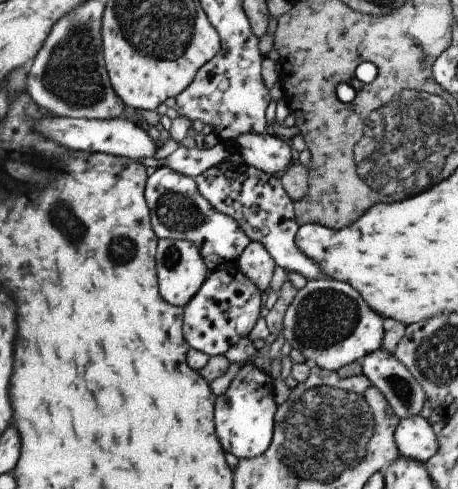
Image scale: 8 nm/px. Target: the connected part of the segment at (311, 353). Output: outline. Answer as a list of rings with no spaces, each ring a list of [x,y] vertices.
[[[330,278],[310,279],[301,289],[297,290],[294,300],[283,316],[283,331],[286,343],[296,348],[306,357],[306,363],[330,372],[337,372],[343,366],[361,361],[366,355],[378,350],[384,336],[384,319],[374,312],[362,295],[350,284]]]

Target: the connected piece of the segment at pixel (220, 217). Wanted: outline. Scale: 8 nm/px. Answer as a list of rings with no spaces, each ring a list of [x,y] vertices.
[[[168,166],[158,167],[147,178],[144,193],[153,231],[158,238],[180,239],[194,244],[202,255],[209,273],[237,268],[238,257],[251,243],[235,218],[215,209],[198,190],[192,177]]]

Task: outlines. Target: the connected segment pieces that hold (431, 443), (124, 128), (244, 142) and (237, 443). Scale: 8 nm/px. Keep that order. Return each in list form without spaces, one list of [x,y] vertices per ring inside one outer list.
[[[419,414],[399,419],[394,438],[400,456],[424,464],[438,450],[432,425]]]
[[[120,115],[119,117],[106,120],[106,119],[72,119],[71,117],[54,117],[48,119],[42,119],[37,121],[35,129],[41,132],[45,137],[50,137],[62,146],[74,149],[77,151],[84,151],[86,154],[103,152],[109,155],[116,155],[134,159],[139,161],[140,158],[152,158],[156,154],[156,149],[160,143],[155,142],[148,135],[142,127],[136,124],[134,121],[130,121],[128,116]]]
[[[266,132],[260,133],[242,133],[238,135],[235,140],[237,145],[238,154],[241,159],[248,164],[248,166],[253,166],[258,168],[258,170],[263,170],[271,175],[280,175],[283,171],[292,164],[292,149],[290,148],[290,141],[287,141],[281,136],[269,135]]]
[[[247,363],[236,374],[226,392],[215,397],[215,431],[225,452],[231,452],[239,459],[249,459],[266,452],[270,446],[278,407],[274,400],[273,379],[254,363]]]

